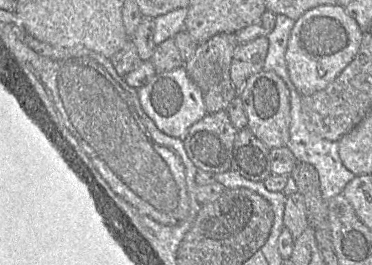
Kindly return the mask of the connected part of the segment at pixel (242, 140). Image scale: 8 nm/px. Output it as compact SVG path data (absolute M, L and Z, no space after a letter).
M248 128L241 129L235 137L230 170L248 180L264 182L272 174L270 150Z

